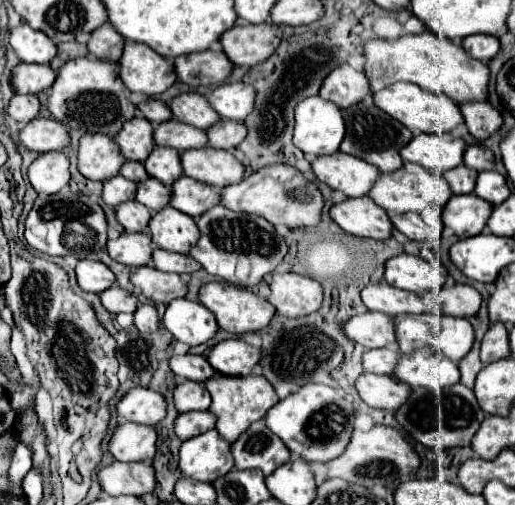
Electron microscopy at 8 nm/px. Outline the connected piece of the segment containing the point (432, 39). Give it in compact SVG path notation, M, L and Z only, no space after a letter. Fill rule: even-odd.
M424 31L418 35L402 35L398 39L370 39L364 43L366 77L370 79L370 91L376 93L392 83L408 81L432 93L446 93L456 103L486 101L488 99L488 65L468 57L462 47L450 39Z

